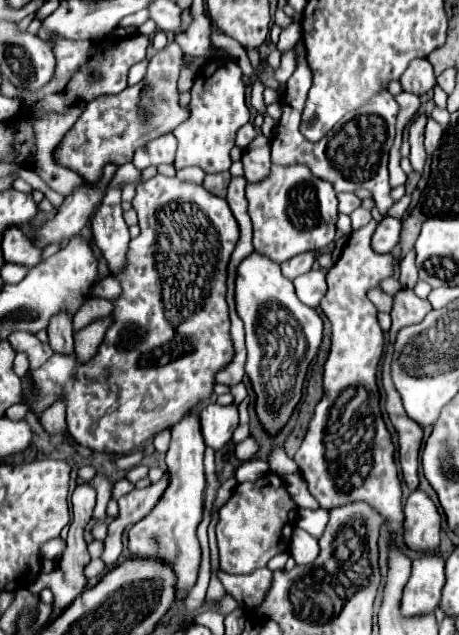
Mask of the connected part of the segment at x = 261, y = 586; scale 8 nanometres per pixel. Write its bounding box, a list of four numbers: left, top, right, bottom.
[218,569,272,613]

